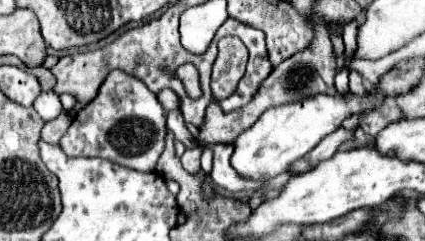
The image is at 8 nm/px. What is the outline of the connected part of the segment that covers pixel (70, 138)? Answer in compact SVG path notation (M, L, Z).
M116 69L110 71L94 101L76 113L60 145L70 157L102 157L136 171L154 171L164 149L164 137L166 113L156 95L140 79Z

